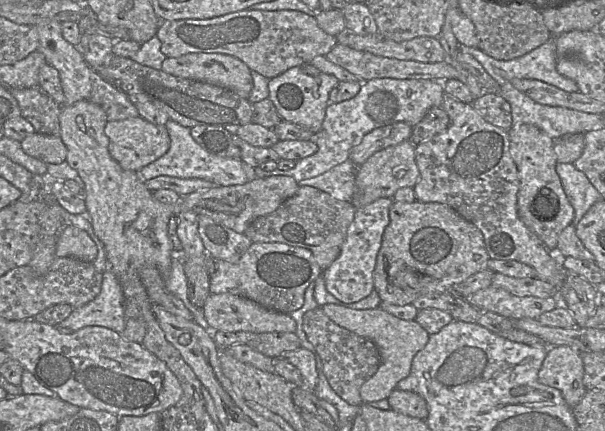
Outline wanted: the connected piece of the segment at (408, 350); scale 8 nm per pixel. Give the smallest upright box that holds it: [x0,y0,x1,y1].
[321,304,429,403]

